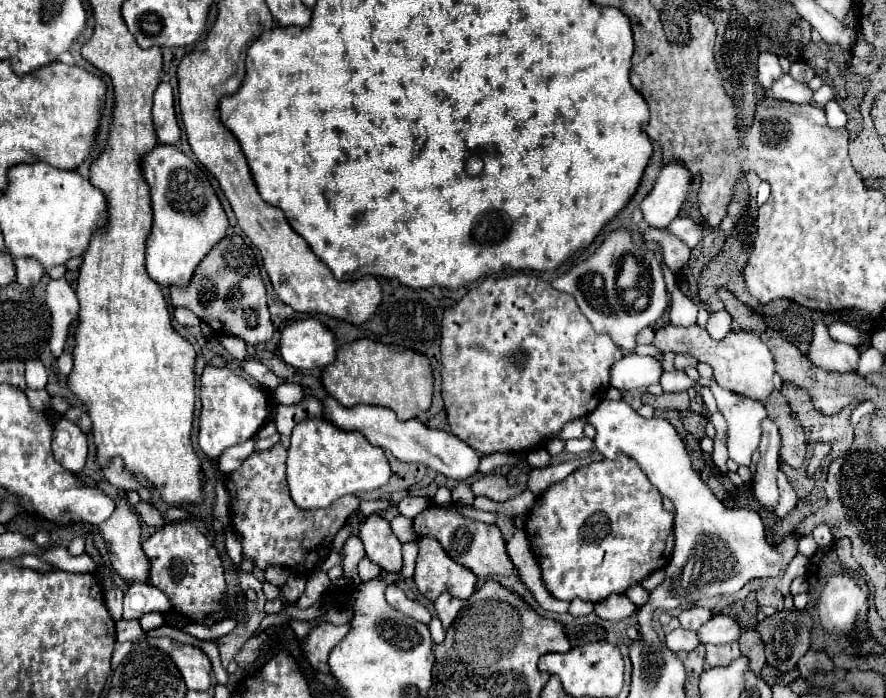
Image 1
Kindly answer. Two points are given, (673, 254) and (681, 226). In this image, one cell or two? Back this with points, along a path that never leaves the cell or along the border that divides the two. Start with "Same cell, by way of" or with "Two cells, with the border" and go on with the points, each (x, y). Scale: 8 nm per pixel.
Two cells, with the border (665, 228), (665, 230), (668, 230), (671, 234), (676, 235), (677, 238), (680, 238), (688, 247), (691, 248)

